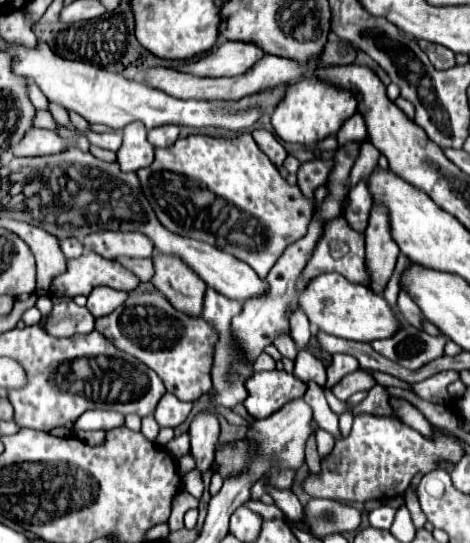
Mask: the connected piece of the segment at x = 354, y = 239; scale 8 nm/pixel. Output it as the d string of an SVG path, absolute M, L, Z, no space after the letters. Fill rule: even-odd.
M343 216L323 222L321 238L315 244L315 248L311 252L311 258L307 260L307 266L303 268L301 278L297 280L295 298L301 296L301 290L305 290L307 284L313 278L317 278L319 274L325 274L325 272L337 272L337 274L349 278L355 284L363 284L363 286L369 286L371 284L371 276L369 276L369 270L367 270L367 258L365 258L365 236L361 232L353 230Z

